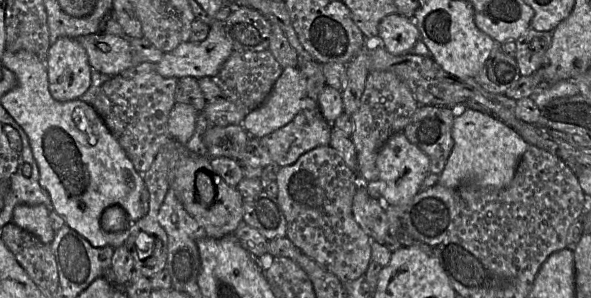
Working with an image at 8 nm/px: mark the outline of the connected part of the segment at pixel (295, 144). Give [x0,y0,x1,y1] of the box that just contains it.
[259,96,332,167]

